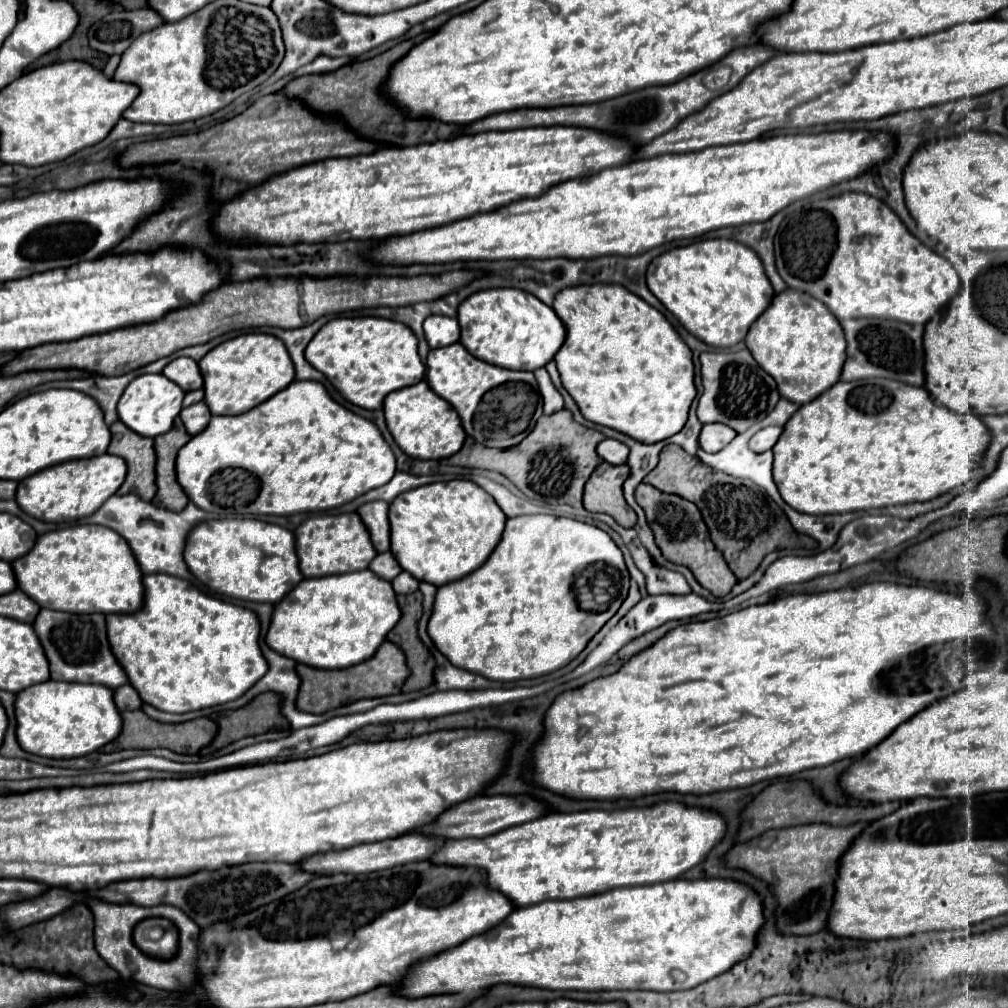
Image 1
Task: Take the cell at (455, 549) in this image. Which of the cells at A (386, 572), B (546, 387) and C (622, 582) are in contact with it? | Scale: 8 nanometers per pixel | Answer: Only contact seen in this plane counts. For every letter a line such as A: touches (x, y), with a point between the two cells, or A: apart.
A: touches (396, 559)
B: apart
C: touches (482, 564)

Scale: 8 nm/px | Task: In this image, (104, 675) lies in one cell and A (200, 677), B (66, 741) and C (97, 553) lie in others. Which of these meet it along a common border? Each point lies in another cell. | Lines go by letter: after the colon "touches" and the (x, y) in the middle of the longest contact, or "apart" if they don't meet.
A: touches (112, 650)
B: touches (83, 683)
C: touches (72, 612)

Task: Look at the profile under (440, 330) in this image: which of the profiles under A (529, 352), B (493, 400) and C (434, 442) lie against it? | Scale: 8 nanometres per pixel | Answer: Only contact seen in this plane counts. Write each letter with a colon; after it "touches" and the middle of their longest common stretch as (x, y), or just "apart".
A: touches (459, 328)
B: touches (444, 346)
C: apart

